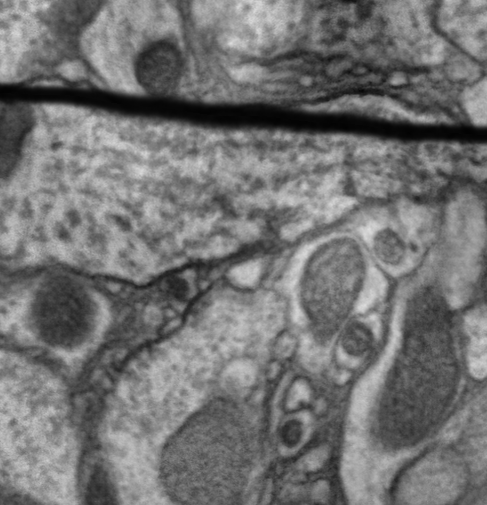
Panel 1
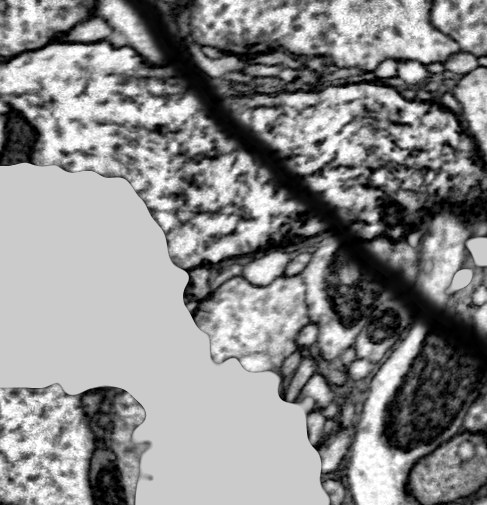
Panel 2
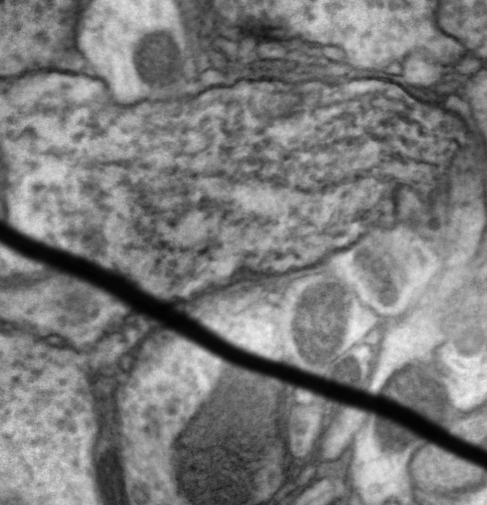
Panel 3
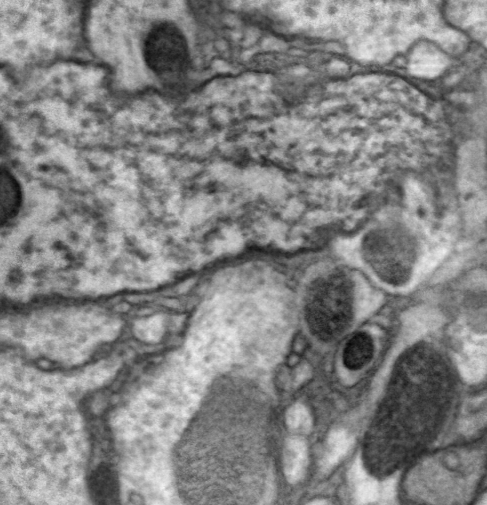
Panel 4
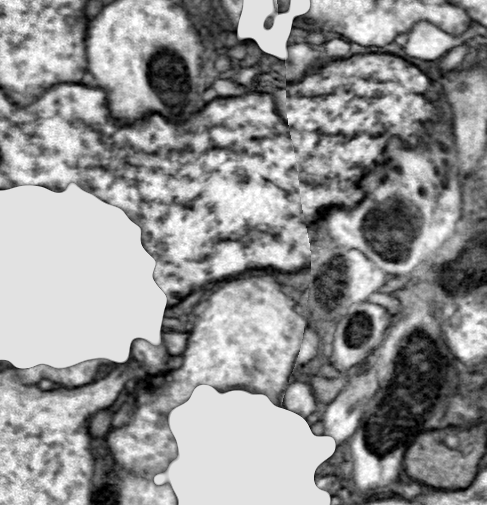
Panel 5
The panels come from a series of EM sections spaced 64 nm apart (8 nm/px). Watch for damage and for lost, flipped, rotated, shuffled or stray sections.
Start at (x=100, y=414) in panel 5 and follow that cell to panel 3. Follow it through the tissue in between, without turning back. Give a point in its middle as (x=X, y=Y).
(x=104, y=386)

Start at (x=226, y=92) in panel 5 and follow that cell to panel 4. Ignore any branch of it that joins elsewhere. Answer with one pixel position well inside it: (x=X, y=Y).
(x=220, y=67)

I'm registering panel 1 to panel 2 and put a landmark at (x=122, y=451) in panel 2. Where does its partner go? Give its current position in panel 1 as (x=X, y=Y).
(x=114, y=450)

